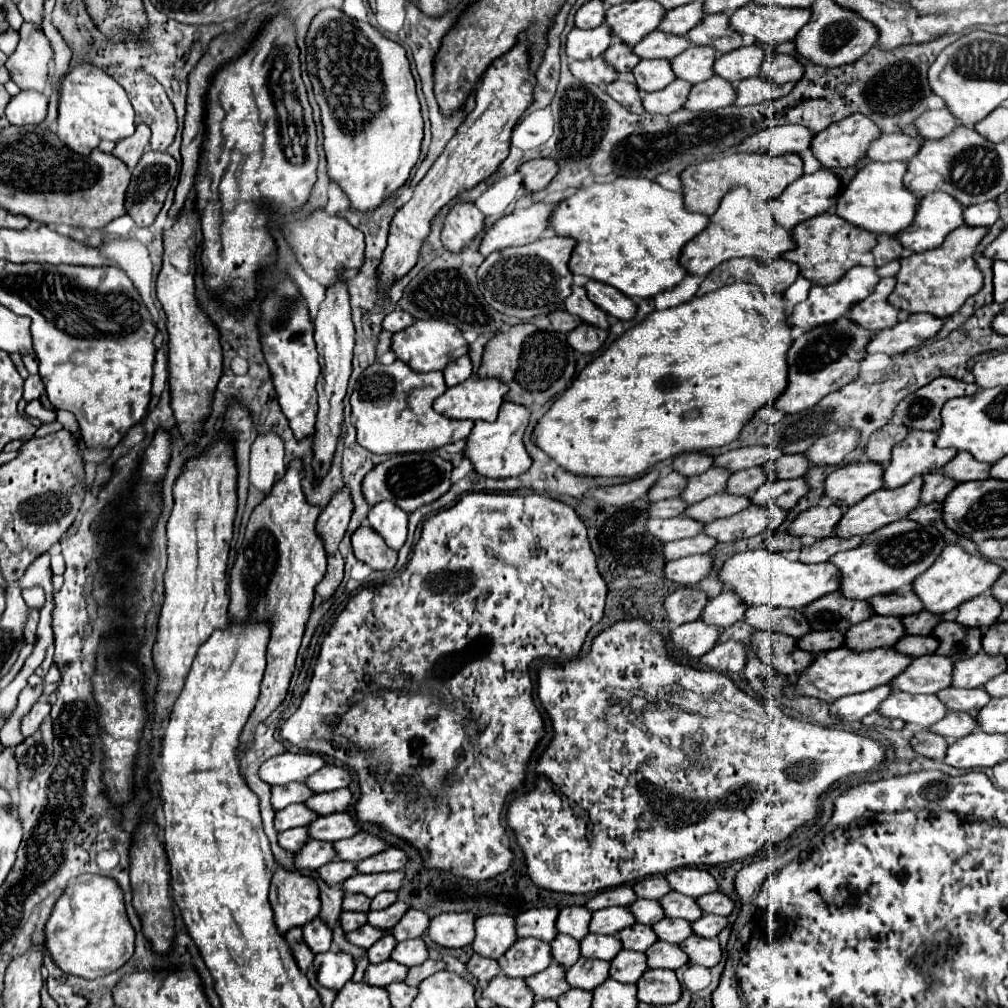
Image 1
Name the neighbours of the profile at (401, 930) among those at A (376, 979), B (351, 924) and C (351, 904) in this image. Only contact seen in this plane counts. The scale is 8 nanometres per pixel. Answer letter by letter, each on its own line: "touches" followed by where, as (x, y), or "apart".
A: apart
B: apart
C: apart

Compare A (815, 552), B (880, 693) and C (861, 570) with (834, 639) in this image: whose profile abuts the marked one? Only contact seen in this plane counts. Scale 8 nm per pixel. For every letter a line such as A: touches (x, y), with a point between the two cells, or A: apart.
A: apart
B: apart
C: apart

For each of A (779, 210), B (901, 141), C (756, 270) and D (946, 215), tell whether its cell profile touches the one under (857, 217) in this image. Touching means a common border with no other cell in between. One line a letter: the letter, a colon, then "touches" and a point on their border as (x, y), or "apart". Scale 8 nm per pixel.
A: touches (837, 196)
B: touches (887, 161)
C: apart
D: touches (912, 219)

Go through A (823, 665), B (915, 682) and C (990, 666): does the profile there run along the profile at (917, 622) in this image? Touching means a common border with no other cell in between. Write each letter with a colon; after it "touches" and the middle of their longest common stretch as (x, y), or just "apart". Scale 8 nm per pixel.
A: apart
B: apart
C: apart

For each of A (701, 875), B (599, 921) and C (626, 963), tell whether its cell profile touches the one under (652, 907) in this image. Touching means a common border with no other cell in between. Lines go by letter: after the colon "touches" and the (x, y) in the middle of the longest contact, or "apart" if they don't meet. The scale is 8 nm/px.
A: apart
B: touches (632, 914)
C: apart

